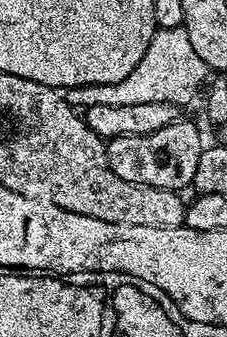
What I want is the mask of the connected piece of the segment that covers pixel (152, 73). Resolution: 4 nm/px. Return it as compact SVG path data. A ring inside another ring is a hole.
M158 28L152 42L148 42L148 50L144 50L144 58L136 62L136 70L132 70L128 78L115 84L89 84L83 88L67 88L64 95L66 101L77 109L88 109L92 106L133 106L143 102L168 102L185 106L197 94L198 87L200 92L207 80L206 64L200 54L192 50L192 41L189 40L186 29Z

